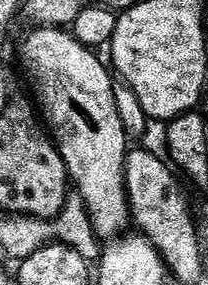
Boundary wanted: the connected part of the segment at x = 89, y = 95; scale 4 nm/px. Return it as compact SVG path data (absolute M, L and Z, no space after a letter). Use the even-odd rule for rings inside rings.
M39 27L30 32L21 43L20 70L23 75L25 70L27 83L29 78L36 106L57 144L57 152L63 157L76 194L89 211L98 239L112 240L131 223L125 192L127 136L115 109L114 76L106 64L106 68L101 64L97 56L100 54L84 47L68 30Z

